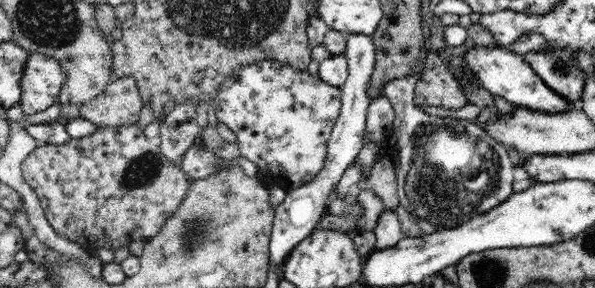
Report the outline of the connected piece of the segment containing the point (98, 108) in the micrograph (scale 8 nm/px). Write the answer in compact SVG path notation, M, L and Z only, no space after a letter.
M133 77L113 78L104 91L94 99L82 104L79 109L79 117L94 122L98 127L122 127L122 125L136 124L142 109L143 99L139 94Z

